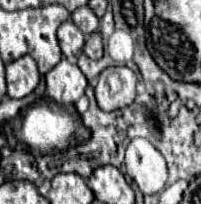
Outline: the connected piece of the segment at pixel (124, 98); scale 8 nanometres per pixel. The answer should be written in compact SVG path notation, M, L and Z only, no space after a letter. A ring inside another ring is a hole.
M128 66L106 68L98 76L94 92L96 102L104 112L126 108L136 98L136 74ZM110 74L116 74L116 82L110 82Z

